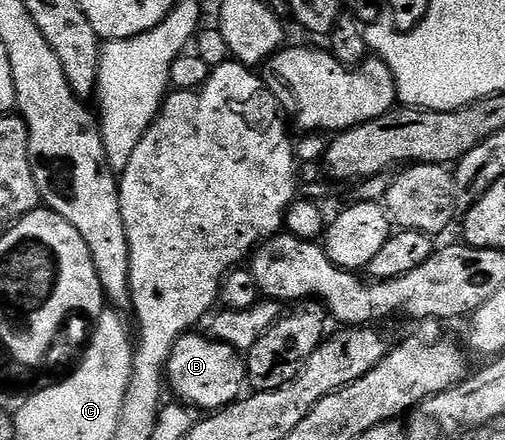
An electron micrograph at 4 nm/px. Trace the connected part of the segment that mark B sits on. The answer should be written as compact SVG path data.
M199 333L183 335L173 345L165 368L166 382L170 390L172 387L184 399L180 400L192 408L200 407L203 413L224 410L244 394L247 383L247 365L244 356L235 347L218 343L203 333L195 334Z

